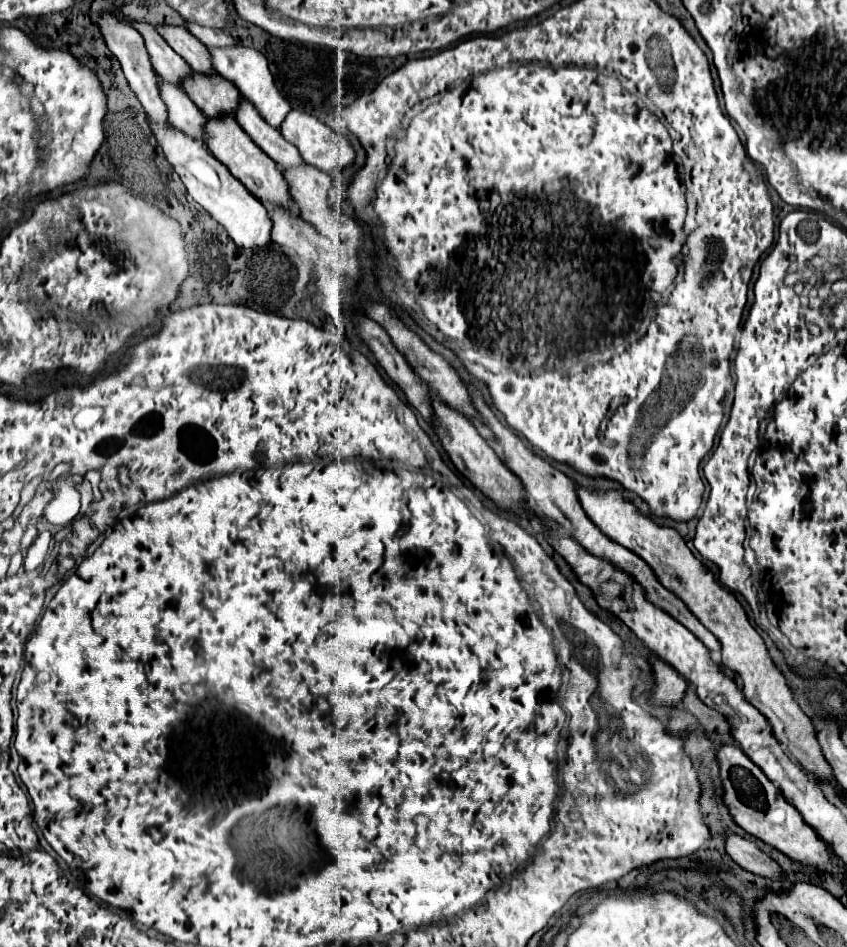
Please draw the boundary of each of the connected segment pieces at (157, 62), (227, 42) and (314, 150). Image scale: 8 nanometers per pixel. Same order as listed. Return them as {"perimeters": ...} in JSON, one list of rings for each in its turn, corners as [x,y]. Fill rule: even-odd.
{"perimeters":[[[[127,20],[127,24],[135,26],[141,38],[145,38],[145,48],[153,62],[155,72],[159,72],[165,80],[181,86],[181,80],[191,74],[189,64],[173,48],[167,46],[167,42],[159,36],[159,32],[153,26],[149,26],[149,22],[129,22]]],[[[187,22],[185,28],[187,28],[197,40],[201,40],[205,46],[231,46],[231,44],[235,44],[235,40],[231,38],[231,34],[227,34],[225,30],[213,30],[213,28],[197,26],[195,22]]],[[[291,110],[291,112],[285,116],[285,122],[281,122],[281,130],[279,130],[279,132],[281,132],[281,136],[283,136],[287,142],[291,142],[291,144],[299,150],[301,158],[303,158],[307,164],[311,164],[311,166],[315,166],[315,168],[319,168],[319,170],[323,170],[323,172],[331,172],[331,170],[335,170],[335,168],[345,168],[345,166],[349,166],[349,164],[353,162],[353,158],[355,158],[355,152],[353,152],[353,148],[351,148],[351,144],[349,144],[349,140],[347,140],[345,136],[335,134],[327,124],[319,122],[315,116],[311,116],[311,114],[307,114],[307,112]]]]}

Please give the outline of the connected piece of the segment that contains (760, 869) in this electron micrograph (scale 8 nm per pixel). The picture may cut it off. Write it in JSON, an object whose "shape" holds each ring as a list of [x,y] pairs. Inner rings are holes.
{"shape":[[[733,832],[725,834],[725,850],[741,868],[745,868],[753,874],[759,874],[759,876],[765,876],[771,880],[779,880],[783,876],[781,868],[767,854],[763,854],[753,842],[749,842]]]}

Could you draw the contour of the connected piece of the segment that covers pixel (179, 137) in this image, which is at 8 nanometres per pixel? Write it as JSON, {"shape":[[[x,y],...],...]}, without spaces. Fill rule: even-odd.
{"shape":[[[147,118],[147,122],[149,122],[159,146],[163,148],[165,158],[169,160],[169,164],[175,168],[181,182],[185,184],[189,196],[197,204],[201,204],[229,232],[229,236],[237,242],[237,246],[239,248],[267,246],[271,242],[271,218],[269,218],[265,206],[261,202],[257,202],[257,198],[253,198],[253,194],[249,194],[249,190],[245,190],[245,186],[241,186],[241,182],[237,182],[237,178],[233,178],[233,174],[229,174],[227,166],[221,164],[205,148],[203,142],[187,138],[187,134],[183,130],[177,130],[175,126],[153,124],[149,118]]]}

